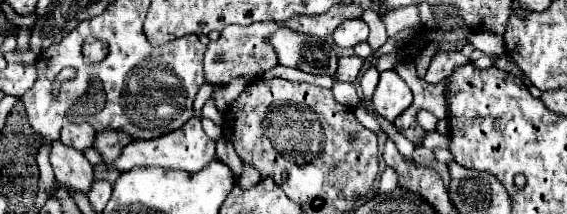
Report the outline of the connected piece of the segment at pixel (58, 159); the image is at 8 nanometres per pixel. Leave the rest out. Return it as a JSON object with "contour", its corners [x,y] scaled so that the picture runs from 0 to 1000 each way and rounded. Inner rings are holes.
{"contour":[[[95,659],[88,762],[106,864],[155,911],[166,855],[166,790],[148,715],[138,696],[120,696],[116,678],[106,678],[106,659]]]}

